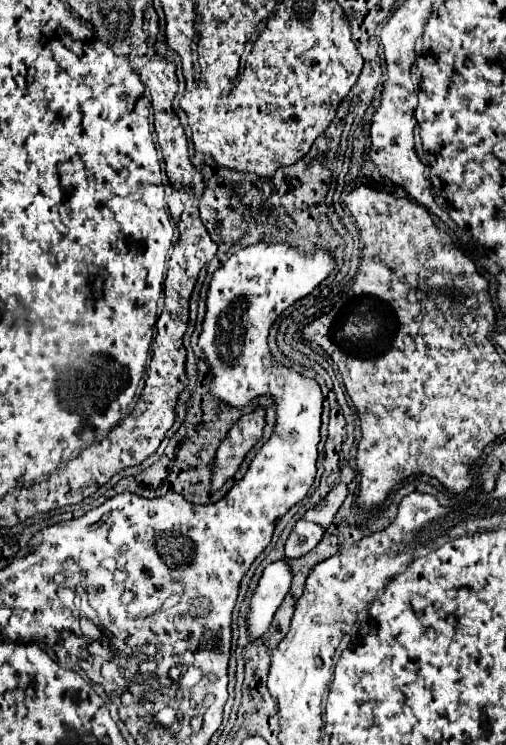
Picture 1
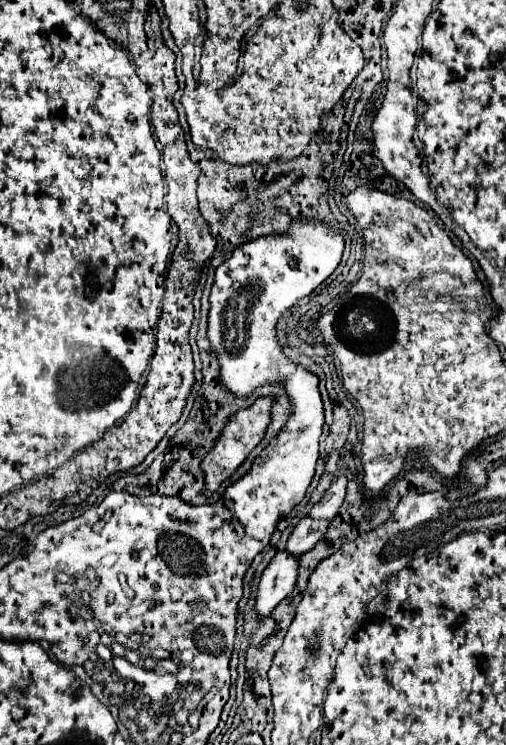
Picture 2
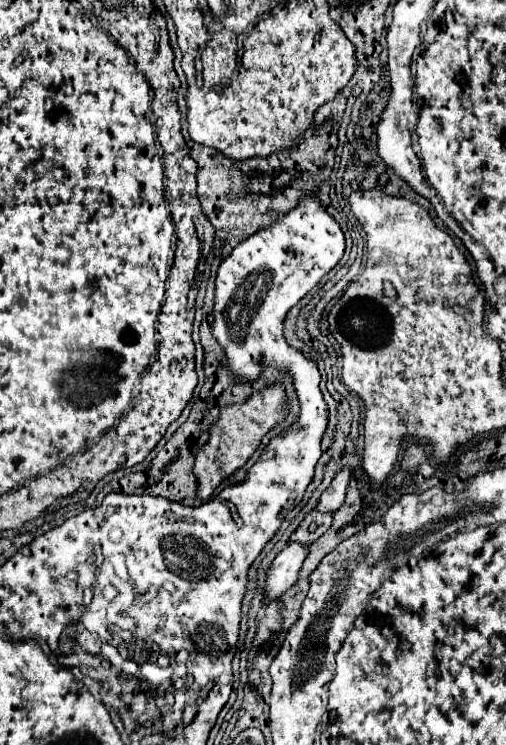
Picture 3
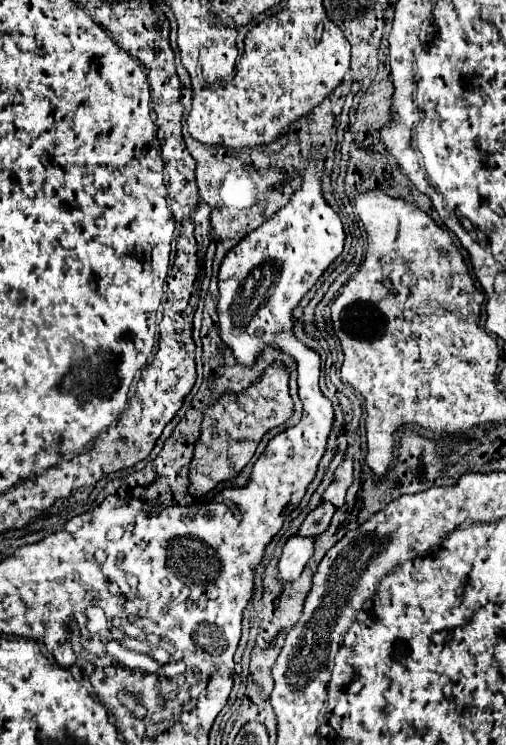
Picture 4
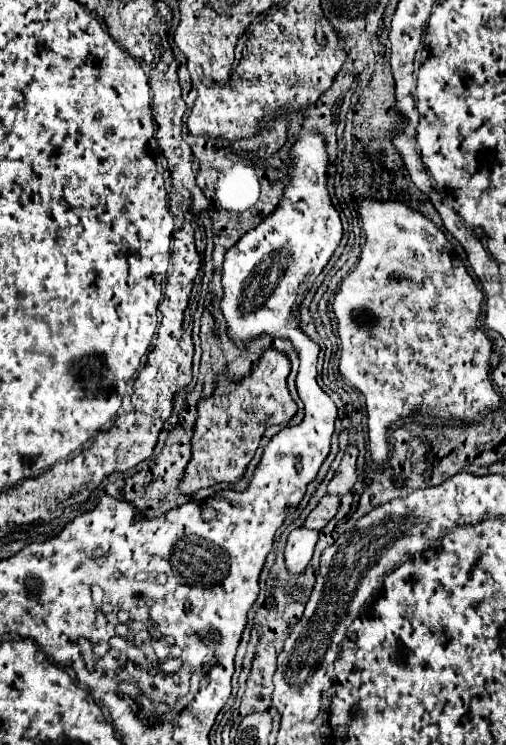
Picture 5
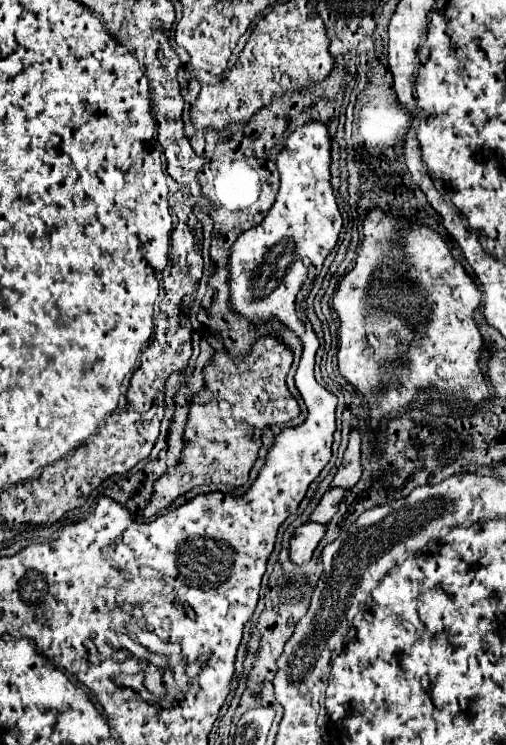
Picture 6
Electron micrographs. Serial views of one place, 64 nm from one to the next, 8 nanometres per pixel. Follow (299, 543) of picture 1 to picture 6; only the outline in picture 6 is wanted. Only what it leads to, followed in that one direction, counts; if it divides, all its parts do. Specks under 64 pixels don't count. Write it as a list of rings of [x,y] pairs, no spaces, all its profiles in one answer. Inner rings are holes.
[[[330,488],[330,490],[322,496],[322,500],[320,500],[320,504],[316,506],[316,510],[312,512],[310,520],[312,520],[312,522],[320,522],[320,524],[328,524],[328,522],[332,520],[334,512],[338,510],[338,504],[340,504],[340,500],[344,498],[344,494],[346,494],[344,488]]]

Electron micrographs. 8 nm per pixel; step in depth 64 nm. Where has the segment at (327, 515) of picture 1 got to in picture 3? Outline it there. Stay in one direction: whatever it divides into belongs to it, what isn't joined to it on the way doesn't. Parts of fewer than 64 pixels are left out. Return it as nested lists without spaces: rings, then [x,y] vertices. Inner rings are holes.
[[[342,468],[334,476],[332,484],[320,496],[320,504],[316,506],[318,512],[336,512],[342,506],[344,496],[346,496],[346,488],[348,488],[348,482],[350,482],[350,474],[352,474],[350,468]]]

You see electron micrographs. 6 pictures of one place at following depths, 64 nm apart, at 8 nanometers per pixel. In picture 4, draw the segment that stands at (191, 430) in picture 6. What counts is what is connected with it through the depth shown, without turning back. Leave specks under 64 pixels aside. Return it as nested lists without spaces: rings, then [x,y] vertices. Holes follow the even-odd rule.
[[[272,362],[244,394],[224,394],[212,408],[204,410],[200,440],[196,440],[190,464],[190,492],[194,498],[208,494],[220,482],[234,480],[254,456],[260,438],[294,414],[294,402],[288,394],[288,374],[282,362]]]

